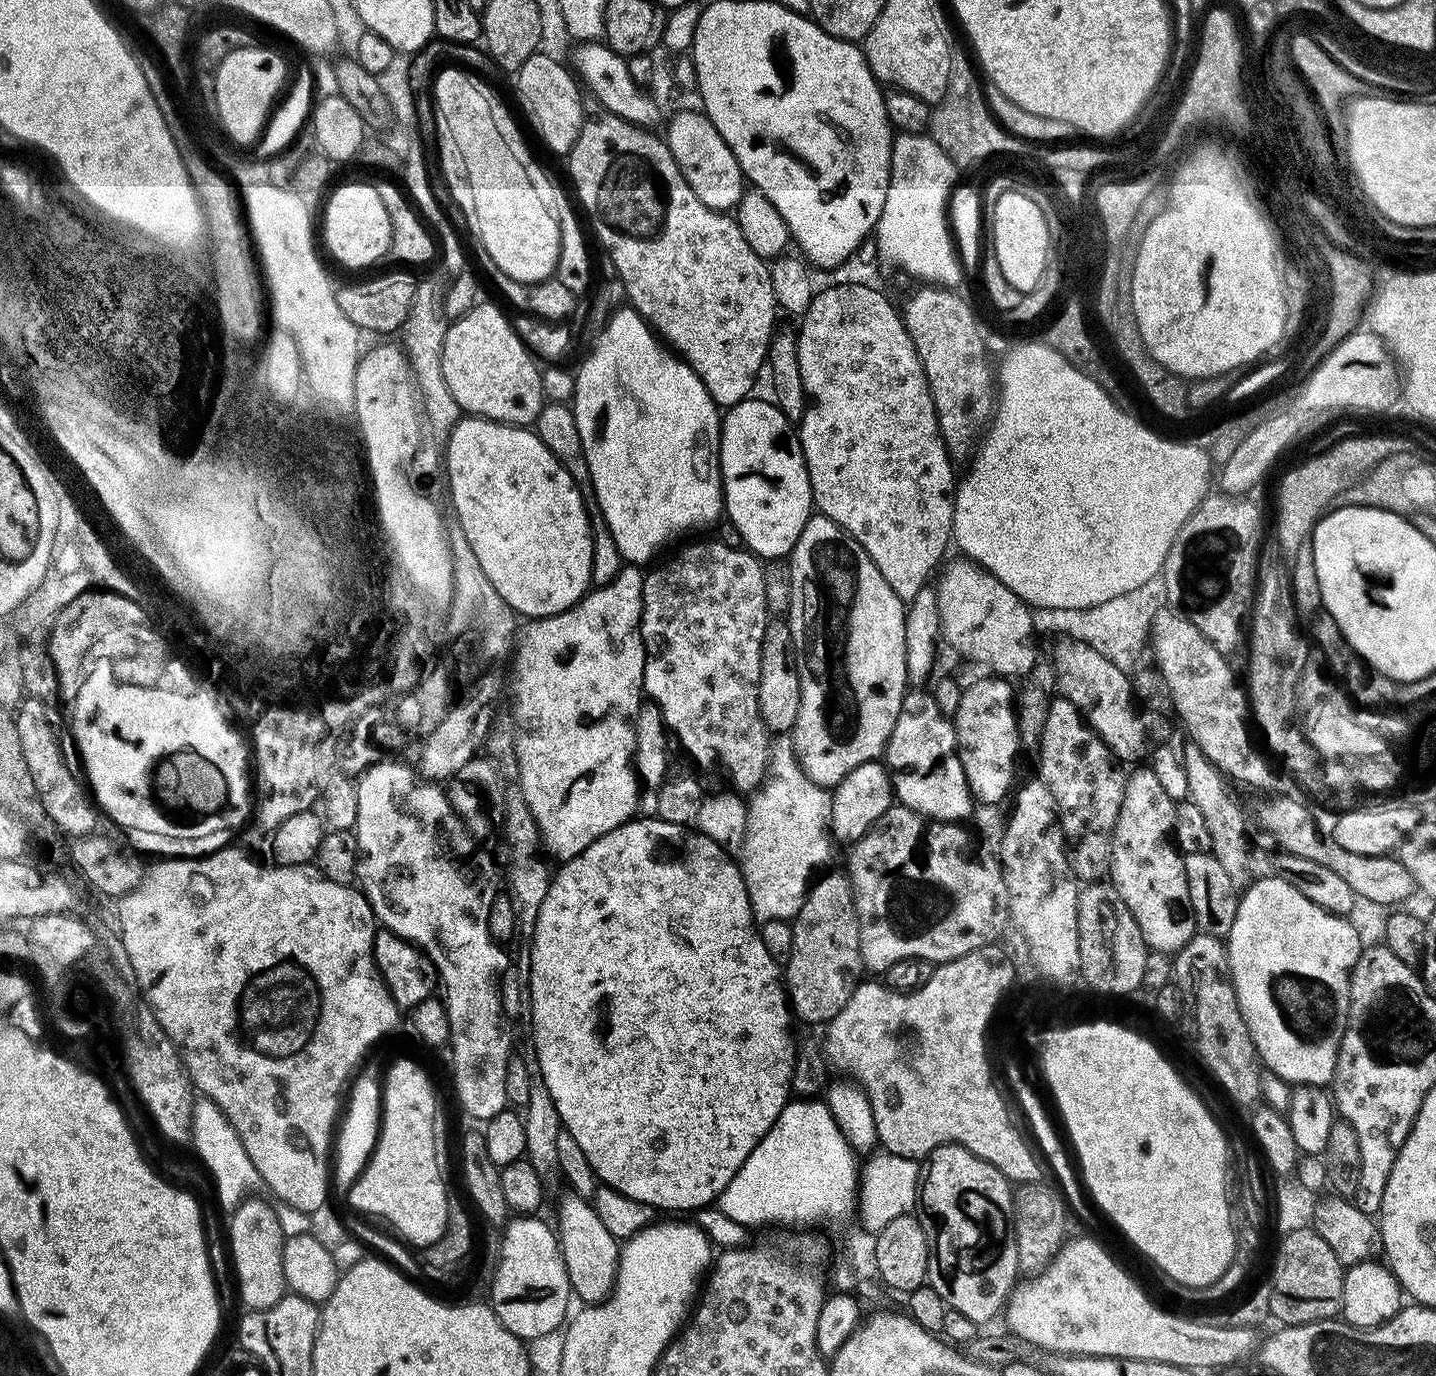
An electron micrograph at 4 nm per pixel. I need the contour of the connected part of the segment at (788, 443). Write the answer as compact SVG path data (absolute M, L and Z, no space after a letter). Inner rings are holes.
M749 398L727 409L720 426L720 479L724 486L726 516L732 519L736 532L745 540L747 551L757 557L787 557L798 542L808 517L813 515L810 474L802 454L800 437L794 424L784 417L775 403Z

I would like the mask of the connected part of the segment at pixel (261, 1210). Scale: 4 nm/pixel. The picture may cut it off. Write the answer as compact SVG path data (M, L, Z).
M245 1198L230 1212L228 1248L232 1251L232 1268L236 1271L236 1288L248 1310L274 1306L286 1294L282 1254L286 1239L279 1224L277 1209L264 1200Z

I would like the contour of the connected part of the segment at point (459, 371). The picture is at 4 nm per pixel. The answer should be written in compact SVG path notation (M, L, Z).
M476 302L464 316L449 323L442 342L442 374L461 413L469 416L532 426L546 403L537 361L513 330L511 319L504 317L496 304Z

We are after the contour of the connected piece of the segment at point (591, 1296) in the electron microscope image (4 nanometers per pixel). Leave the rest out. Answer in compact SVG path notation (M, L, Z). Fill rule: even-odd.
M567 1195L560 1200L554 1231L560 1242L560 1253L564 1259L568 1281L577 1301L584 1300L580 1302L588 1306L599 1304L611 1296L612 1288L616 1284L621 1245L614 1238L614 1234L610 1234L610 1230L602 1226L598 1214L585 1197Z

